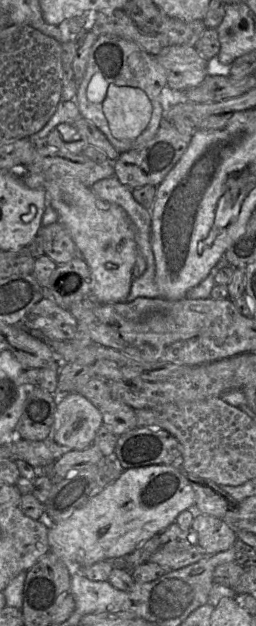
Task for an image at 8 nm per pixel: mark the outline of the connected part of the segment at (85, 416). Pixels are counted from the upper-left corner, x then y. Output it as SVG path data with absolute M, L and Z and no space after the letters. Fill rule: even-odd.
M79 393L60 395L51 439L64 450L85 450L103 425L100 410Z

